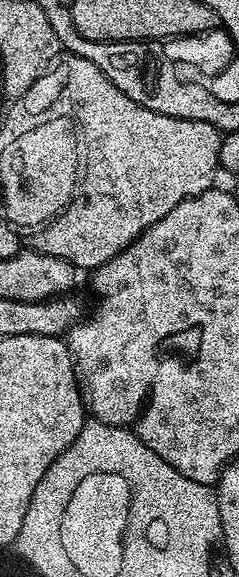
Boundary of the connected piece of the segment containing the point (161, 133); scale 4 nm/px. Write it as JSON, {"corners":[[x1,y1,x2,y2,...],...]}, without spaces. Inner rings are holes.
{"corners":[[75,61,65,79,72,85,76,97,81,97,79,111,87,129,87,139,90,140,90,152,85,157,77,194,54,219,34,232,33,247,34,250,49,257,57,257,76,269,94,269,117,257,117,253,125,250,138,235,145,233,149,225,161,221,161,217,165,217,169,209,177,209,181,201,211,190,216,182,215,174,220,174,221,171,221,133,205,121,169,117,131,100,92,63]]}

